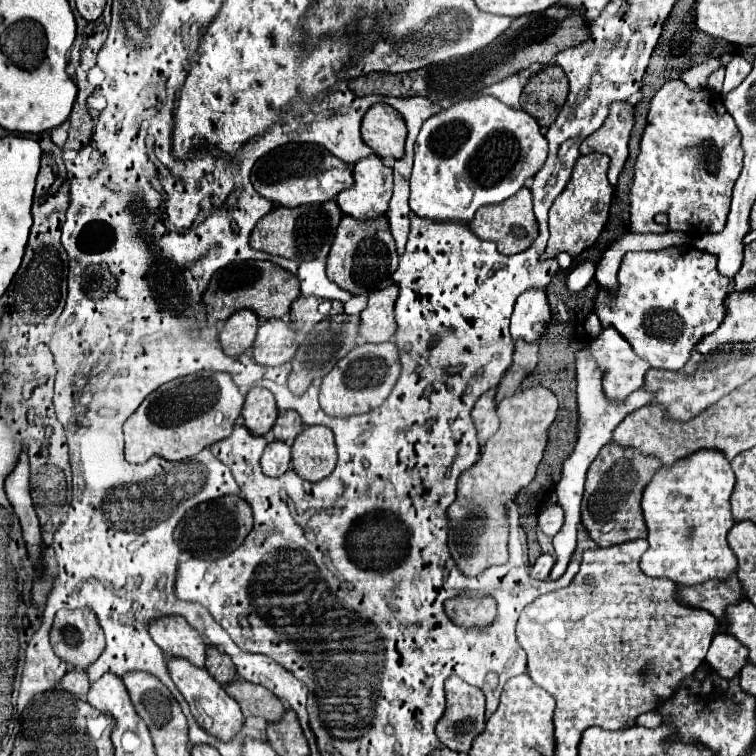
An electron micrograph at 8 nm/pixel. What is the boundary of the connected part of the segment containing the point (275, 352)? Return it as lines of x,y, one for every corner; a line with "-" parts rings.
270,318
264,320
258,328
252,356
258,364
264,366
280,366
294,358
298,350
296,330
286,318

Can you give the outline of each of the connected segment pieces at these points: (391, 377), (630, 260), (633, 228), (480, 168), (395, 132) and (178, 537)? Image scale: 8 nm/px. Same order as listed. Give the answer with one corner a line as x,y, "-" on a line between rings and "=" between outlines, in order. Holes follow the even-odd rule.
394,342
360,344
352,348
322,380
320,406
328,416
354,416
364,414
380,406
392,392
400,376
400,352
=
670,246
658,252
626,252
618,272
620,294
606,296
600,290
596,296
594,312
598,314
602,326
614,324
614,328
618,328
618,332
630,342
634,352
652,368
680,370
686,364
690,350
698,344
698,340
714,332
724,318
722,300
728,294
730,280
718,272
716,260
718,258
714,254
702,252
694,246
=
668,80
650,102
648,124
640,142
640,154
634,166
634,184
630,190
630,232
646,234
680,230
692,236
722,232
730,210
732,186
742,170
742,156
740,132
734,118
724,108
720,94
710,88
692,90
682,80
-
658,214
664,214
666,220
656,220
=
480,96
456,102
450,108
430,116
420,128
414,152
414,170
410,178
412,212
430,220
470,222
480,206
504,202
516,194
528,178
538,174
548,158
548,140
540,132
534,116
524,110
510,108
494,96
=
384,102
374,104
362,118
362,140
380,158
402,158
406,140
406,124
402,114
=
222,496
200,502
178,522
174,530
176,544
194,558
220,558
234,552
252,530
252,508
240,496

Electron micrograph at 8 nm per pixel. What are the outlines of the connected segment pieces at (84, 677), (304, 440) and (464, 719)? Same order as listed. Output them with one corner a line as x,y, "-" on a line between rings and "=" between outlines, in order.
70,668
68,674
62,678
62,688
66,692
72,692
78,698
86,698
86,694
90,690
88,672
86,670
74,670
74,668
=
306,426
294,440
292,466
300,478
318,482
336,468
334,432
326,426
=
458,676
446,680
446,710
436,724
436,734
444,746
468,752
474,736
484,728
484,694

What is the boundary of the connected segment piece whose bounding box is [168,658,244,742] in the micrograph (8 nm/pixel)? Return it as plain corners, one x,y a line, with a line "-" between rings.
170,658
168,670
170,670
174,684
178,686
178,690
182,692
182,696
190,704
190,712
196,718
200,728
204,728
210,736
214,736
222,742
230,742
232,738
236,738
242,732
244,716
240,712
238,702
232,696
228,696
226,690
222,688
222,684
218,684
204,668
196,668
194,664
190,664
182,658

